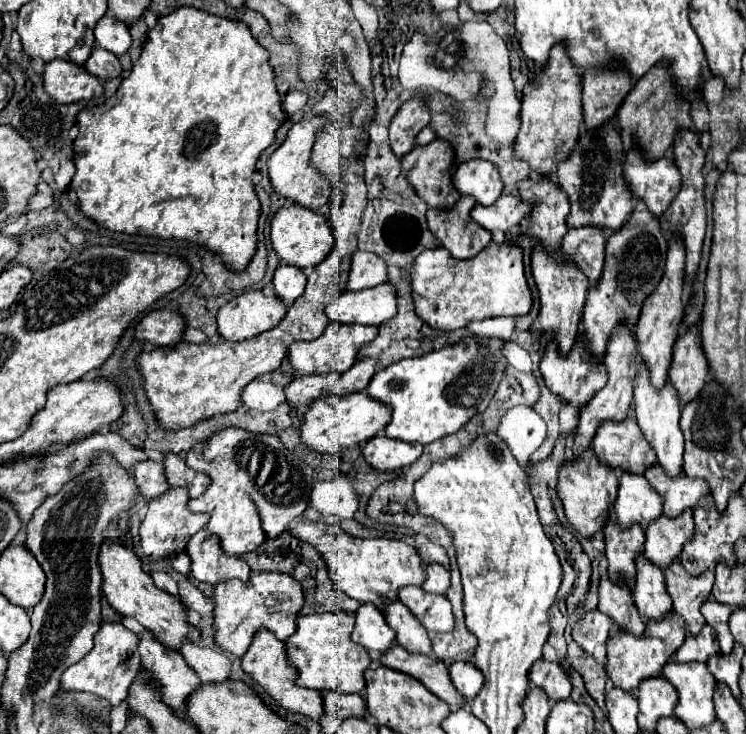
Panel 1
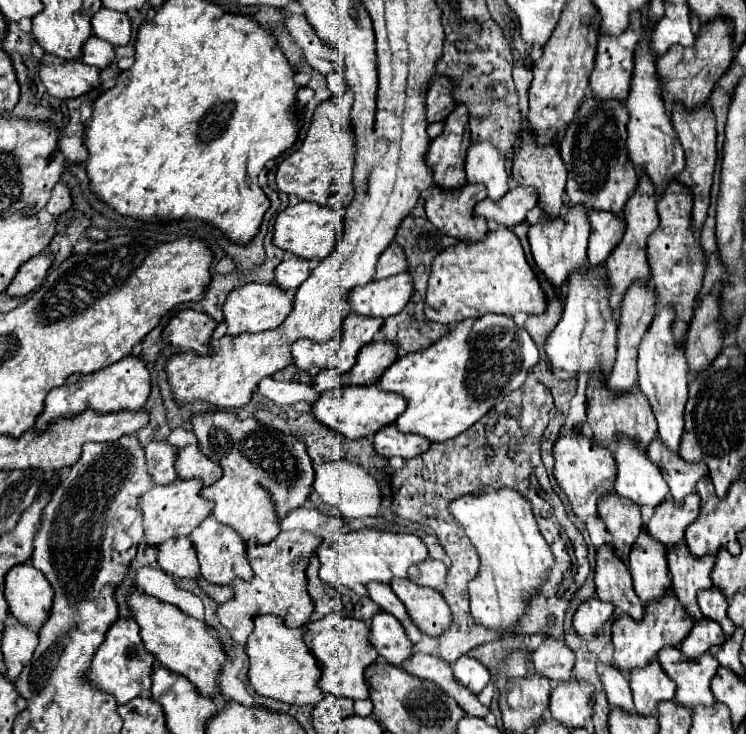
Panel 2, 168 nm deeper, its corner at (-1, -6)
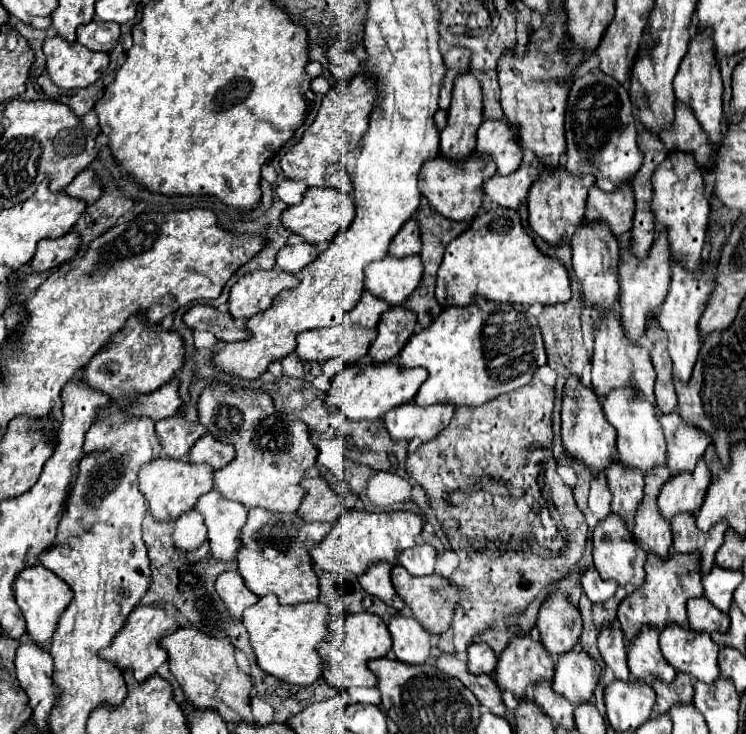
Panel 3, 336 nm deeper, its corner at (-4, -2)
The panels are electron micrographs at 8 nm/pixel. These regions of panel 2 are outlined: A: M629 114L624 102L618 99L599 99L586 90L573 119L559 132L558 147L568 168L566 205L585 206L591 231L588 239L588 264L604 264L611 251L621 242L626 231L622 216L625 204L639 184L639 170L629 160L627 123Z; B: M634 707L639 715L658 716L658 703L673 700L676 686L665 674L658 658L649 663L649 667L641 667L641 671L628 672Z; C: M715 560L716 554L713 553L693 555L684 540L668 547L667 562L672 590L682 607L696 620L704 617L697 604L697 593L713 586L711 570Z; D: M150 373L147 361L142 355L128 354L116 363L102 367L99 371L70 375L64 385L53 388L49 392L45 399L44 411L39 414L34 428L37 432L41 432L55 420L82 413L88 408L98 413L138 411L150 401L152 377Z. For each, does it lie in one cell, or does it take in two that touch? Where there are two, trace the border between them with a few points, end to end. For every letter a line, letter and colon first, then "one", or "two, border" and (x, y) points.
A: two, border (586, 210), (589, 208), (610, 210), (621, 216)
B: one
C: one
D: one

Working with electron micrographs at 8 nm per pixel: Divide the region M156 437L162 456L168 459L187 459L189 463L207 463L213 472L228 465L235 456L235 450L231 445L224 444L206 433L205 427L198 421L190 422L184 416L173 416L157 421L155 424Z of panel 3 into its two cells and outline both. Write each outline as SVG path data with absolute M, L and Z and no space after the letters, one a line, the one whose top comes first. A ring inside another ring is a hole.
M173 416L157 421L155 432L163 457L185 460L190 448L206 434L206 429L198 421L190 422L184 416Z
M206 433L190 448L186 459L189 463L207 463L215 472L228 465L234 456L235 450L231 445L224 444Z

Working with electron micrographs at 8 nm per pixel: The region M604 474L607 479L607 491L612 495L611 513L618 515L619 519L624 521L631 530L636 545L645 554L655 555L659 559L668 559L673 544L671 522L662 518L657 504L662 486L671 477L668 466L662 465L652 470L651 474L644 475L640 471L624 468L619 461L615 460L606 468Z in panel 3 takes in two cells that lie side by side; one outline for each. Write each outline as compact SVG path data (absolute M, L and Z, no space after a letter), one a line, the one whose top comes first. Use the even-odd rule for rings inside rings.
M615 460L604 471L607 491L612 495L611 513L618 515L629 529L633 528L635 514L642 503L645 475L637 470L624 468Z
M666 464L645 475L642 503L636 511L633 528L630 529L636 545L645 554L655 555L659 559L668 559L673 544L671 522L662 518L657 504L660 490L670 477Z

